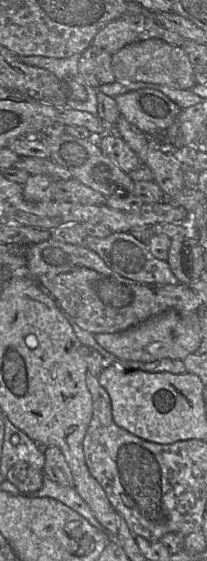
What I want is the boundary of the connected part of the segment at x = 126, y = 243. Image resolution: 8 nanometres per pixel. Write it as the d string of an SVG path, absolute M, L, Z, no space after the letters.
M112 232L108 237L87 237L87 247L95 251L116 273L143 283L179 284L179 280L171 271L167 260L156 258L147 244L135 238L130 232Z

